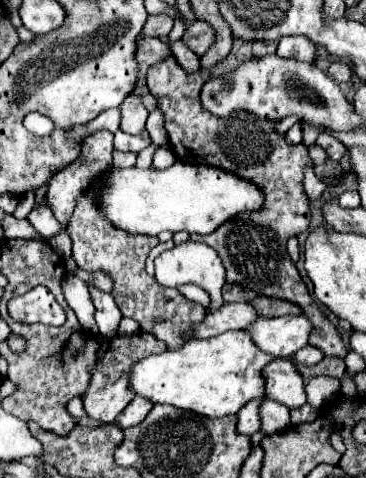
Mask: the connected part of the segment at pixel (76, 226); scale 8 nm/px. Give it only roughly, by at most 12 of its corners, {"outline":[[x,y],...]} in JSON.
{"outline":[[96,190],[66,226],[82,270],[114,278],[112,296],[168,348],[206,310],[162,288],[144,262],[160,244],[114,228]]}

